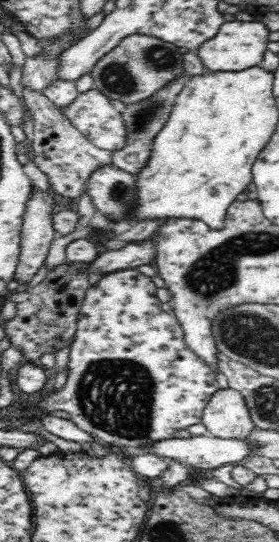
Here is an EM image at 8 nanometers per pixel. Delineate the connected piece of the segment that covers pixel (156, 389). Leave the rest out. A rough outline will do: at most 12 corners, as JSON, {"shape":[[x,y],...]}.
{"shape":[[137,268],[85,292],[36,403],[135,451],[201,423],[213,368]]}

